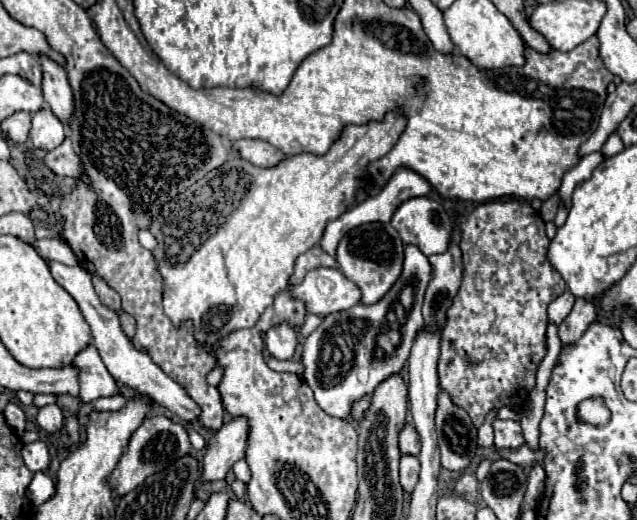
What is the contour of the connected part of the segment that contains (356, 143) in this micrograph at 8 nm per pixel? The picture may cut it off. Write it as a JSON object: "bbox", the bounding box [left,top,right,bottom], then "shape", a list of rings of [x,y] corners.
{"bbox":[150,110,406,344],"shape":[[[394,110],[394,112],[388,112],[384,116],[384,120],[372,120],[372,122],[366,122],[366,124],[348,124],[344,126],[342,134],[338,136],[338,140],[334,140],[334,144],[330,146],[330,150],[322,156],[318,154],[294,154],[294,156],[288,156],[284,158],[282,162],[278,162],[276,166],[270,166],[270,168],[260,168],[260,166],[254,166],[252,162],[244,160],[244,158],[238,158],[238,156],[230,156],[228,162],[224,162],[224,166],[208,172],[202,180],[198,180],[196,184],[192,184],[188,190],[184,190],[182,194],[178,194],[172,202],[168,202],[168,206],[164,206],[162,214],[156,218],[156,222],[152,222],[150,226],[150,232],[158,238],[158,246],[154,250],[154,256],[158,260],[158,270],[160,274],[164,276],[164,312],[168,314],[168,318],[174,322],[174,324],[180,324],[184,320],[192,320],[194,322],[194,334],[196,334],[196,340],[200,344],[214,344],[218,342],[224,334],[232,332],[232,330],[238,330],[238,328],[252,328],[256,324],[256,320],[260,318],[260,314],[266,310],[266,306],[272,304],[274,300],[274,294],[284,290],[288,286],[288,278],[294,270],[294,262],[300,254],[304,254],[304,250],[316,246],[322,238],[322,232],[328,224],[328,220],[334,220],[338,218],[342,212],[346,212],[346,208],[350,208],[354,202],[356,202],[356,194],[360,190],[360,176],[366,176],[366,168],[370,162],[386,156],[392,146],[398,142],[400,134],[404,132],[404,126],[406,126],[406,116],[400,112],[400,110]]]}

